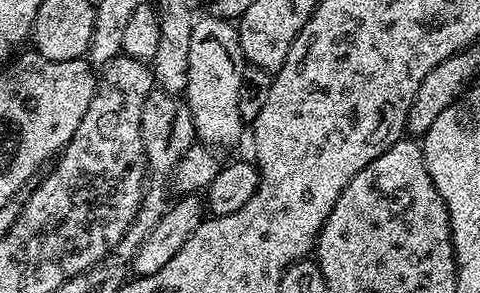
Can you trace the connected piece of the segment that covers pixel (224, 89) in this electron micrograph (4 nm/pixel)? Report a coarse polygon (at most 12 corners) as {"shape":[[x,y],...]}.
{"shape":[[193,23],[187,68],[197,138],[233,146],[246,61],[236,25]]}

